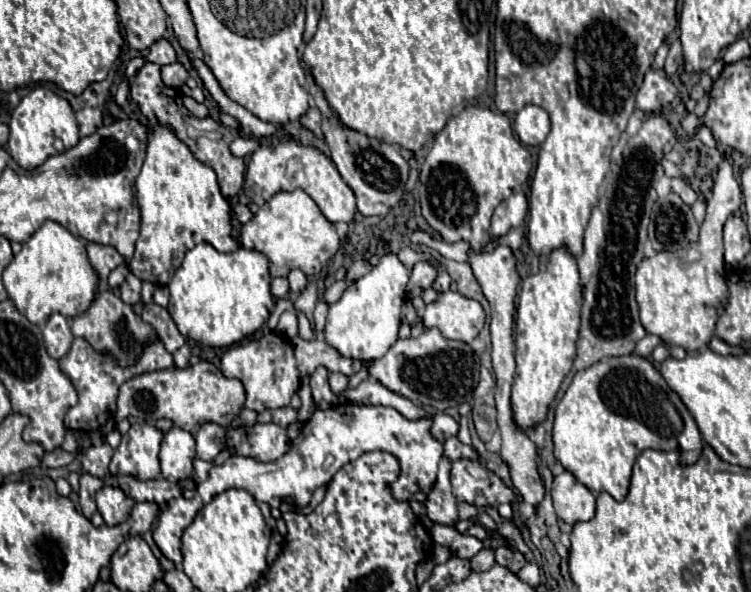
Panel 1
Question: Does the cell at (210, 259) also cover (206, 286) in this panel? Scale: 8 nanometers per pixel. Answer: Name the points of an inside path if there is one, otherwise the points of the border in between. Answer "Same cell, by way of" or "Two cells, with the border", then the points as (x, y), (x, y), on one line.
Same cell, by way of (207, 285)

